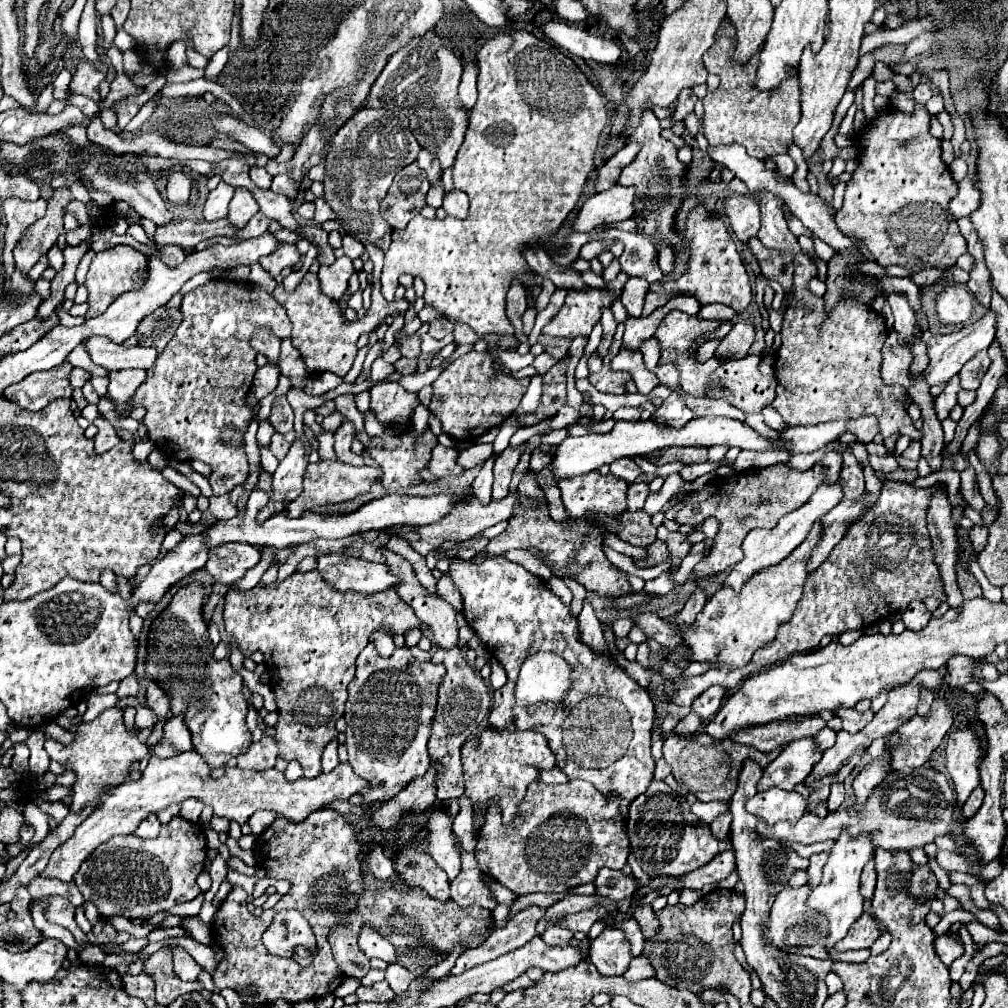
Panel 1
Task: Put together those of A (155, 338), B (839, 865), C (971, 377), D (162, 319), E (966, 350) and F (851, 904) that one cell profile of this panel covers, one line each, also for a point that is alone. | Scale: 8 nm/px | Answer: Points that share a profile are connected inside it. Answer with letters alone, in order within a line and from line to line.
A D
B F
C
E

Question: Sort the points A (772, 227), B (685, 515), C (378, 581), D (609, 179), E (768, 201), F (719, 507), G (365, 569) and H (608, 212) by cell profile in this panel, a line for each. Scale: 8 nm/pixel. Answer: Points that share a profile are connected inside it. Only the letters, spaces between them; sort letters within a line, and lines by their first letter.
A E
B F
C G
D
H

